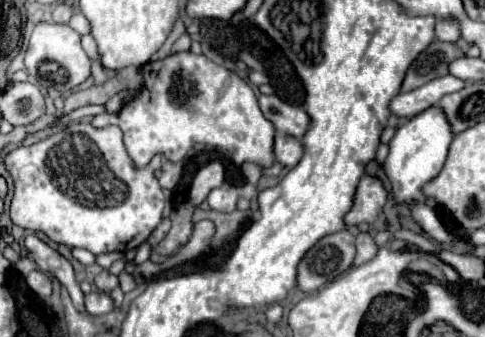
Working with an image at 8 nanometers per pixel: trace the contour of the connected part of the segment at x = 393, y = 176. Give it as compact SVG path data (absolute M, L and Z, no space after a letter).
M433 105L401 127L397 127L391 143L389 143L389 155L385 161L385 173L391 183L391 195L399 203L407 201L425 201L421 187L431 181L433 177L439 175L445 159L449 145L453 141L453 131L449 129L449 121L445 121L445 113L441 113L439 105Z

